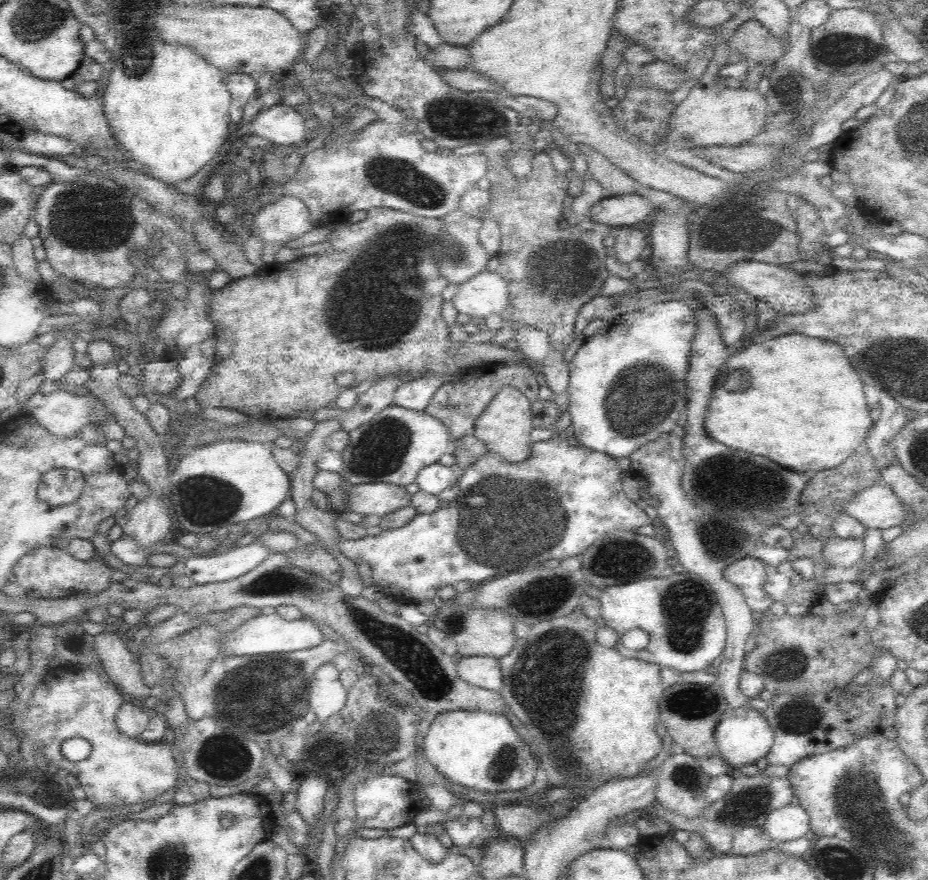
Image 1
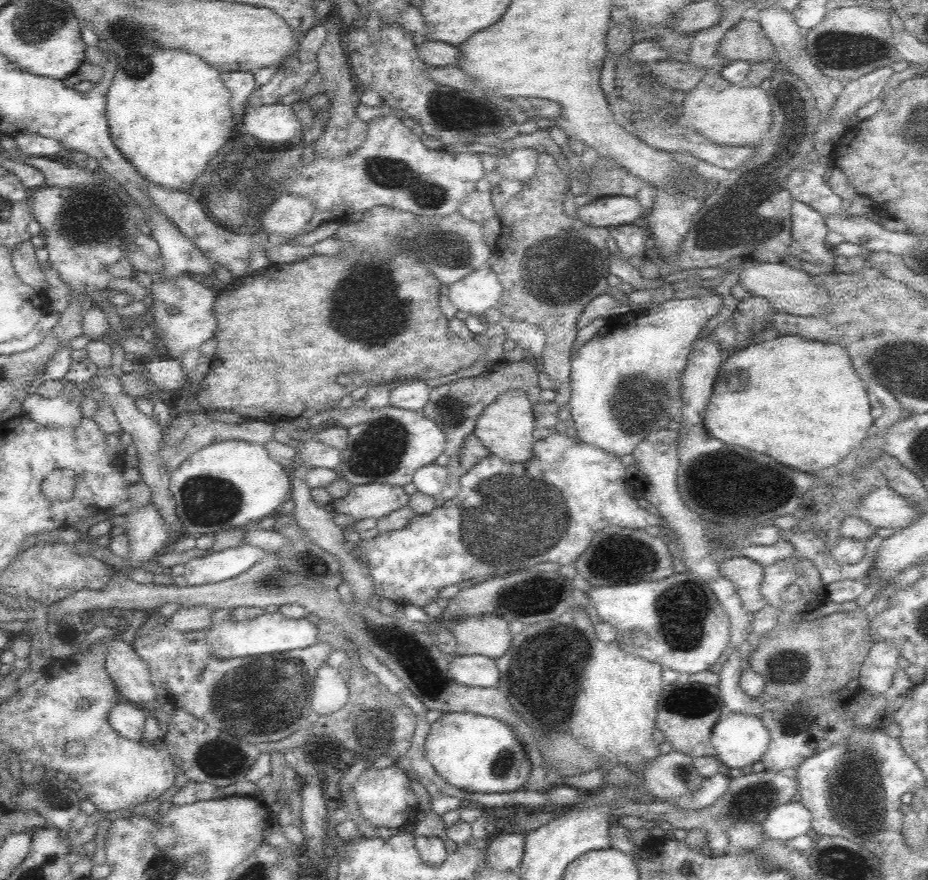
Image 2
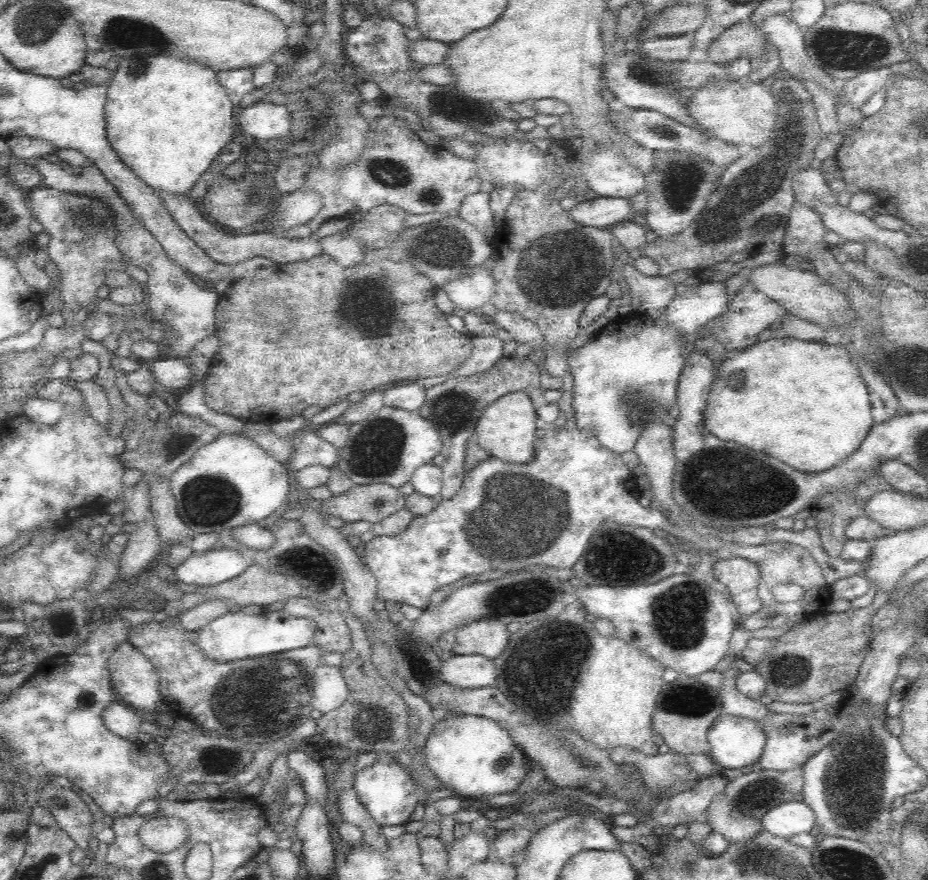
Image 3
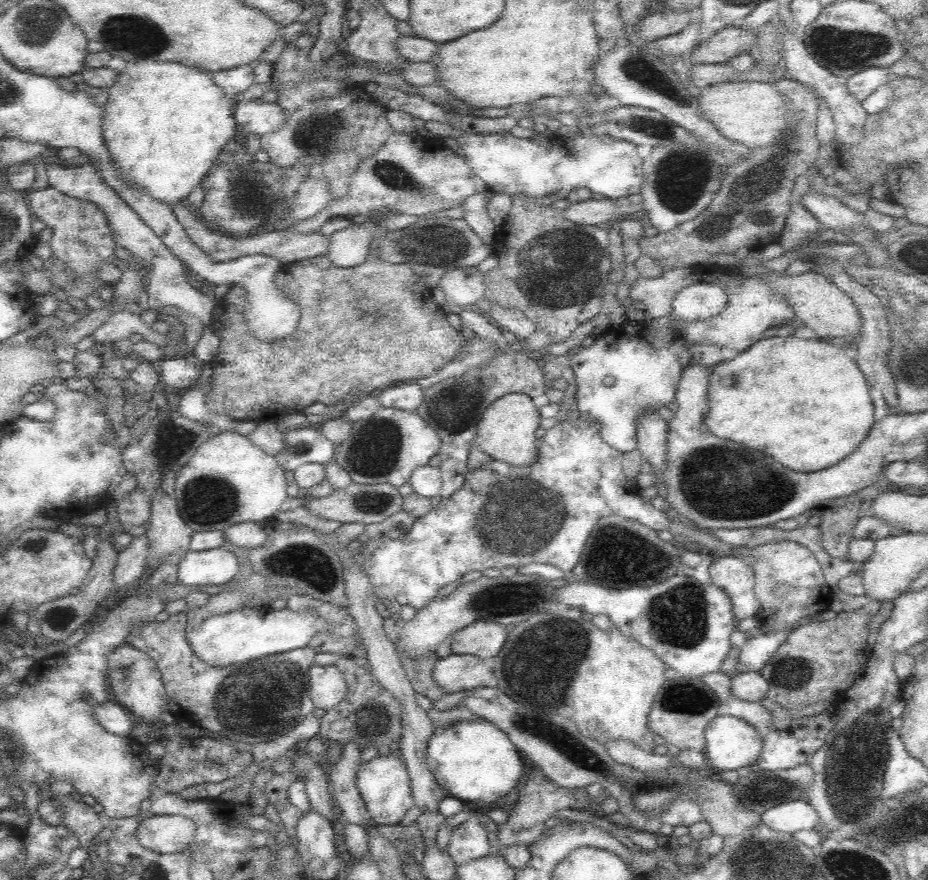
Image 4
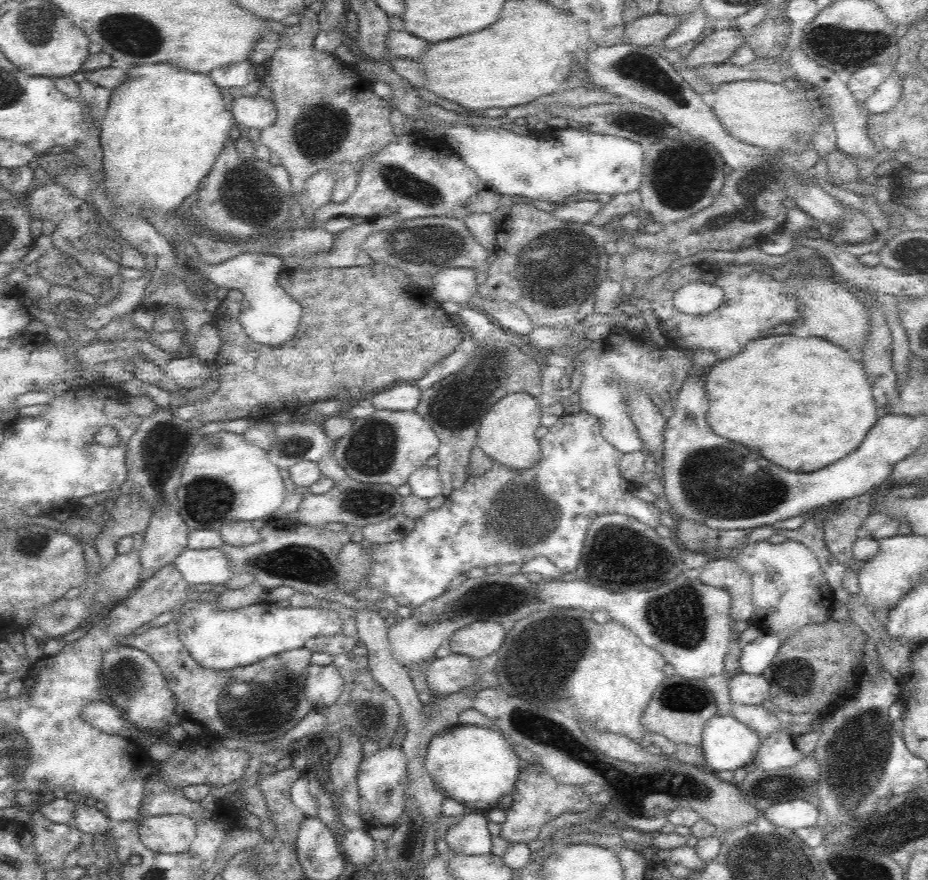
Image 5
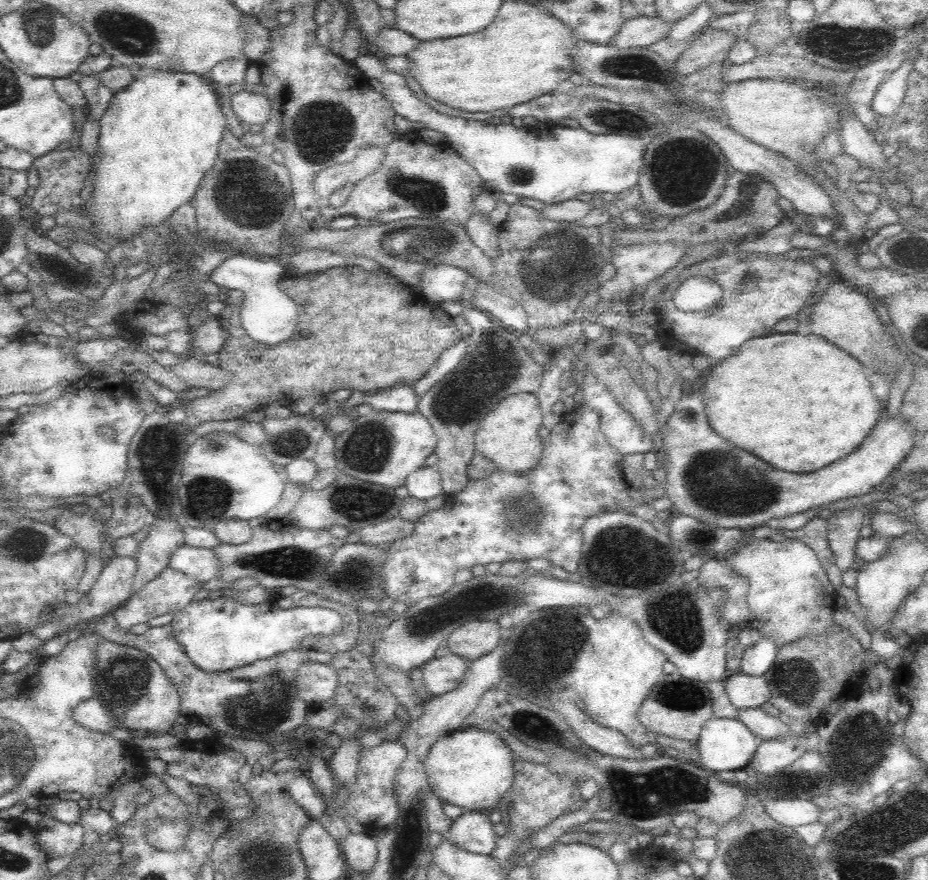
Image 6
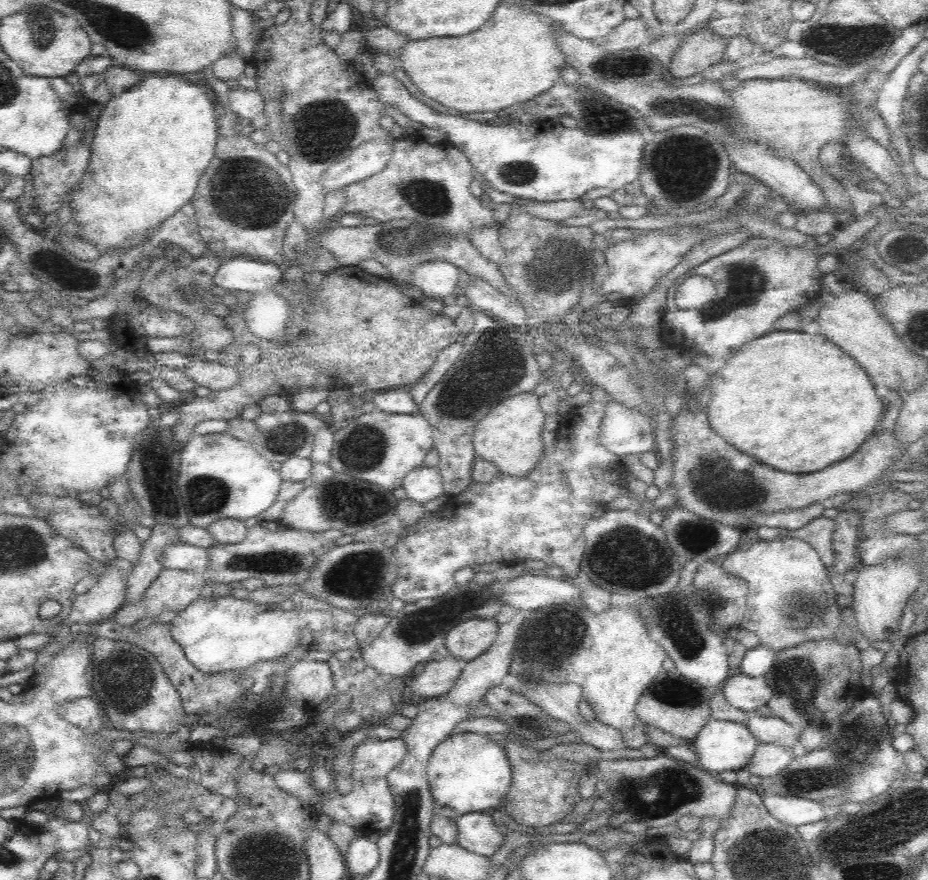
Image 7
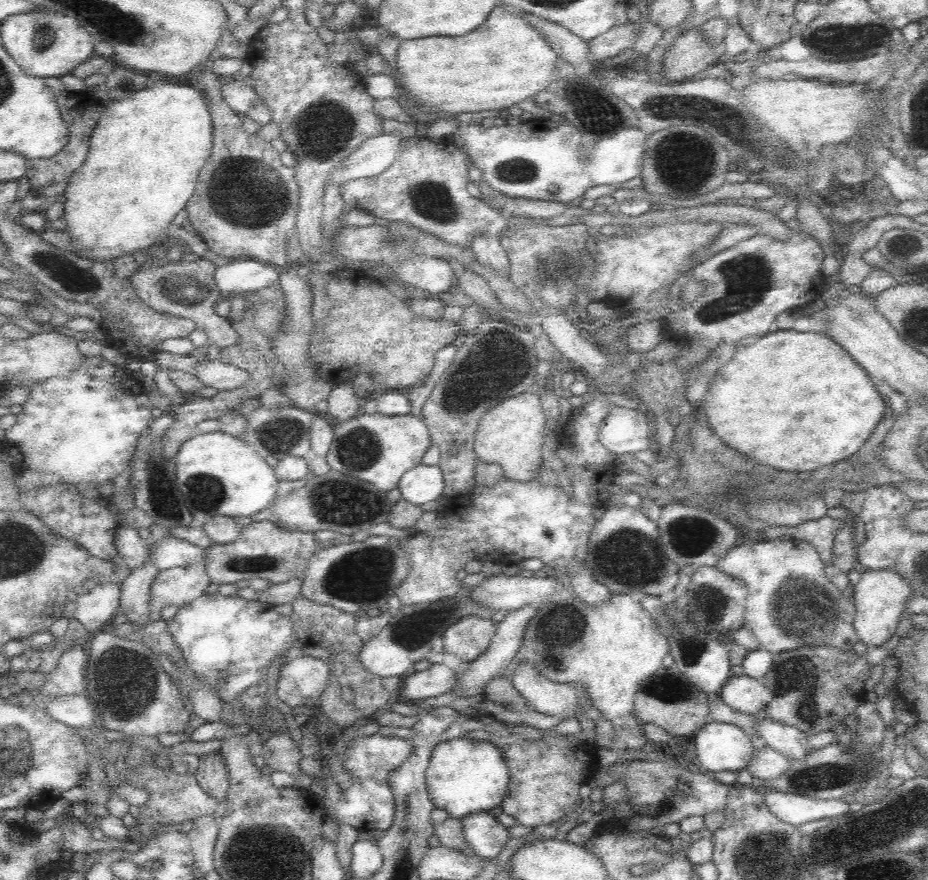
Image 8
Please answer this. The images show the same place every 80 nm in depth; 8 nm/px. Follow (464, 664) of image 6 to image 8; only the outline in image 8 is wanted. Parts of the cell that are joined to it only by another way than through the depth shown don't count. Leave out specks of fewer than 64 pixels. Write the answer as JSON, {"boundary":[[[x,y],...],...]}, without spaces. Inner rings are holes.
{"boundary":[[[432,663],[426,670],[412,670],[402,678],[402,683],[395,698],[403,700],[424,699],[431,696],[440,696],[446,692],[452,693],[457,684],[459,671],[456,668],[446,667],[441,663]]]}

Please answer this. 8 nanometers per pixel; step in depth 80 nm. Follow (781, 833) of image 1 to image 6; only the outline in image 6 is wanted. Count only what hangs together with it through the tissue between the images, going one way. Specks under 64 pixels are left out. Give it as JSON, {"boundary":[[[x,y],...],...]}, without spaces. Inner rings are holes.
{"boundary":[[[768,800],[766,812],[782,826],[794,827],[812,824],[818,820],[821,808],[808,800]]]}

